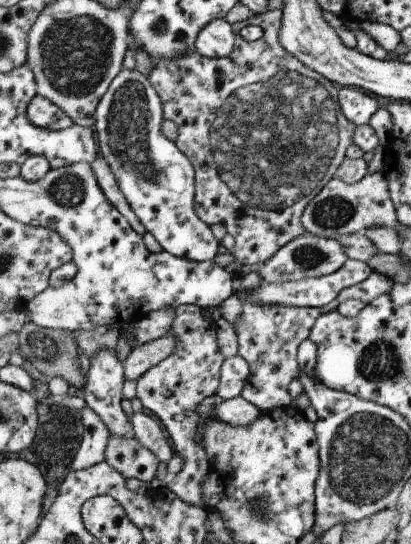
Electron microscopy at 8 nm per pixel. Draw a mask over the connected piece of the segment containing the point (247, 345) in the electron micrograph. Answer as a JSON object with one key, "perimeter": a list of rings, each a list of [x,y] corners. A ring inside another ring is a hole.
{"perimeter":[[[373,271],[365,281],[344,289],[337,298],[323,308],[262,306],[243,300],[243,312],[234,323],[240,345],[238,353],[249,362],[251,368],[242,396],[261,411],[290,406],[293,397],[289,393],[289,384],[301,373],[298,351],[302,343],[310,337],[317,319],[323,314],[337,310],[343,302],[350,299],[360,299],[370,304],[378,297],[389,293],[394,282],[394,279],[386,274]]]}

